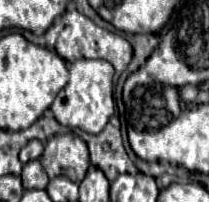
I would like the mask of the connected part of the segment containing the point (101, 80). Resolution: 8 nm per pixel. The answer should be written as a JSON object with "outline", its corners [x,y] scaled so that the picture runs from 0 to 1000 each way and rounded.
{"outline":[[[364,297],[335,317],[335,396],[325,416],[268,465],[239,545],[258,584],[325,634],[383,634],[421,663],[469,663],[526,594],[545,554],[545,475],[536,475],[536,386],[545,337],[507,297]]]}

